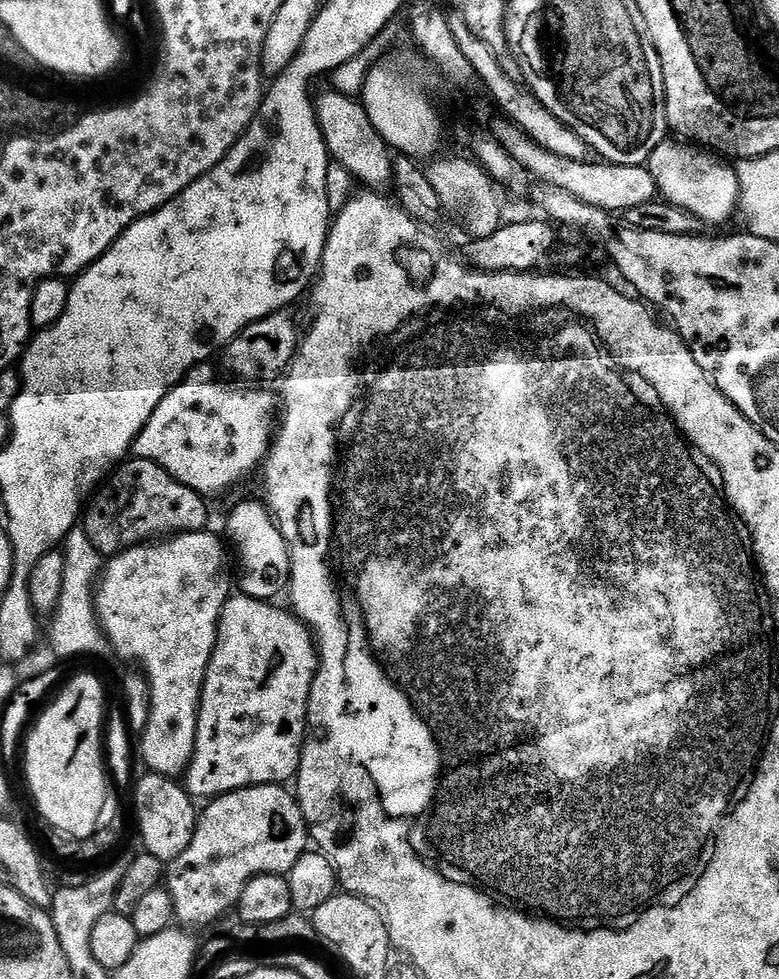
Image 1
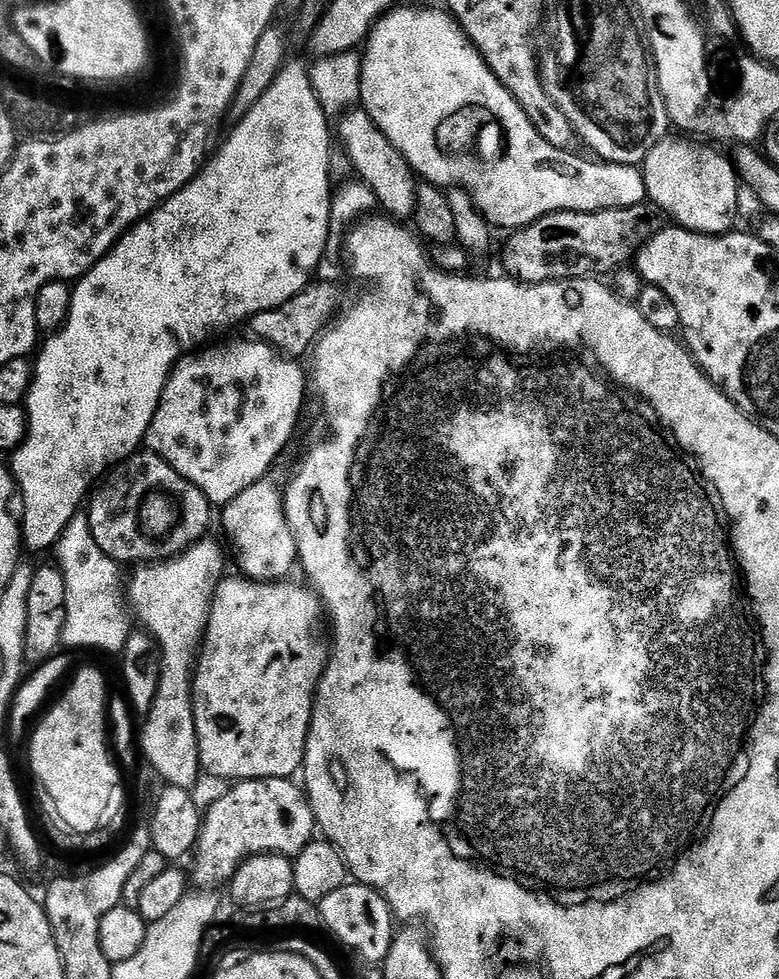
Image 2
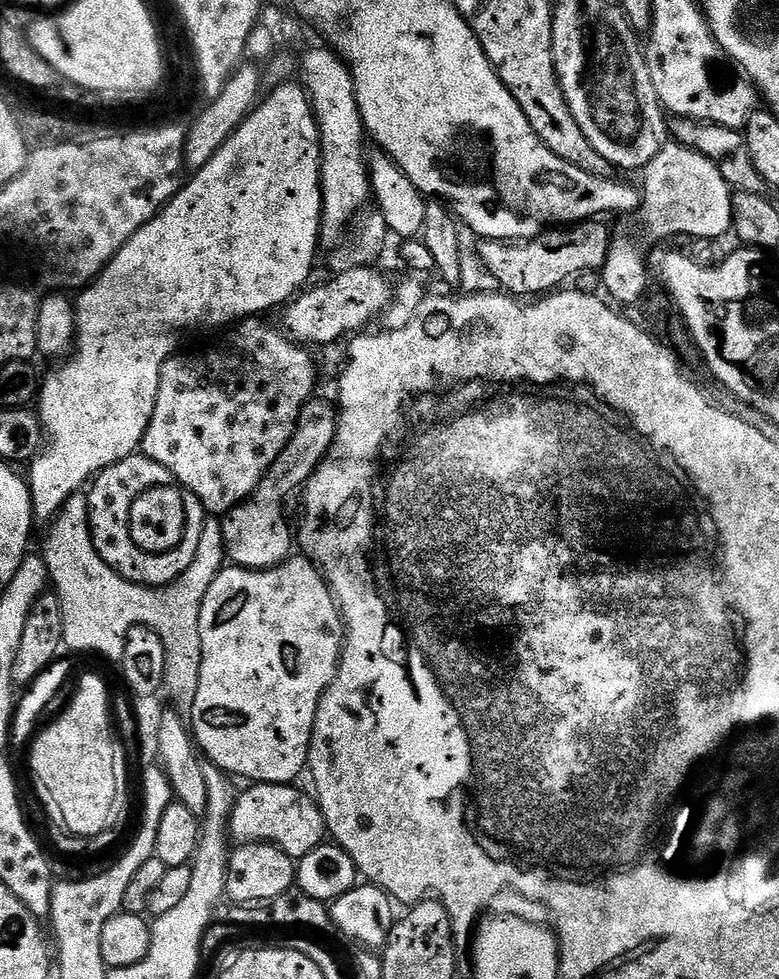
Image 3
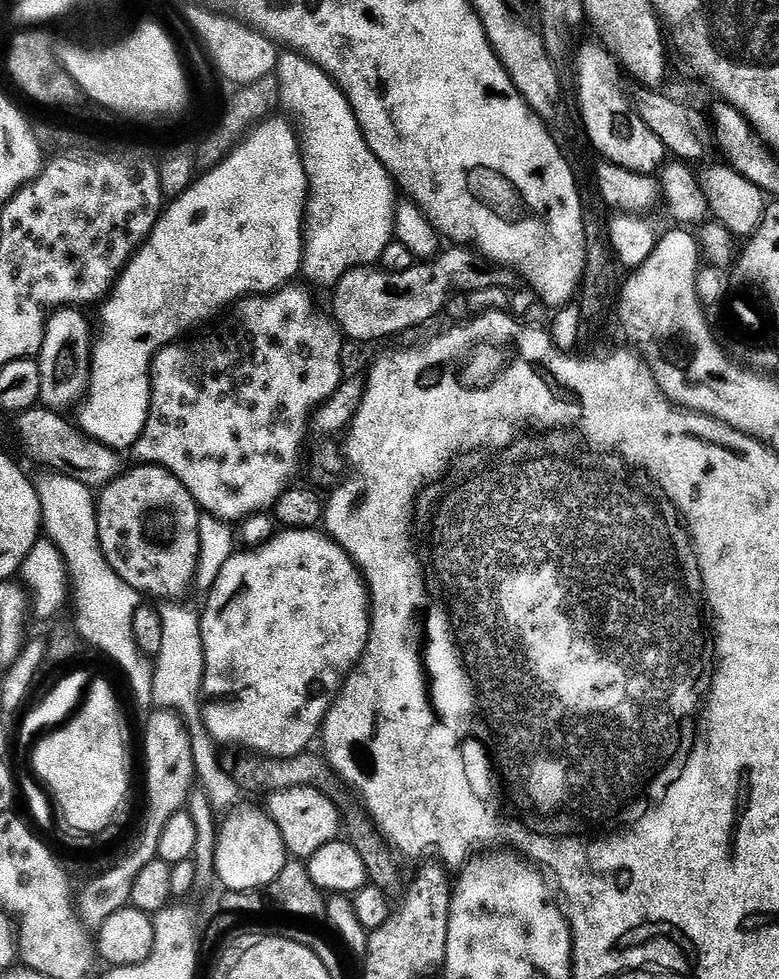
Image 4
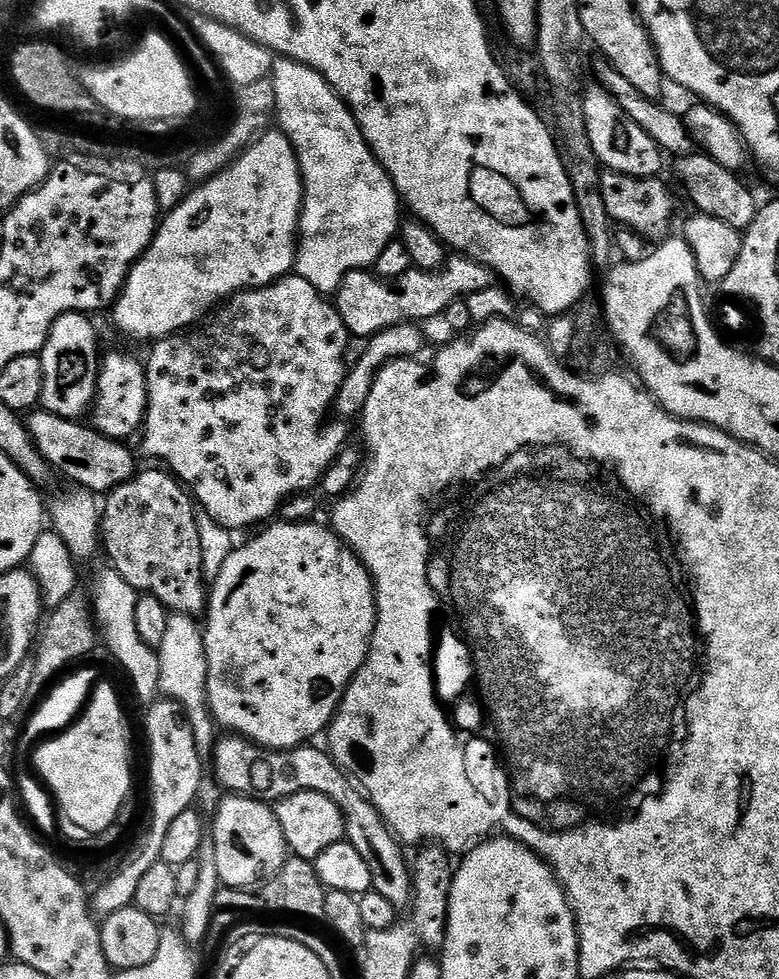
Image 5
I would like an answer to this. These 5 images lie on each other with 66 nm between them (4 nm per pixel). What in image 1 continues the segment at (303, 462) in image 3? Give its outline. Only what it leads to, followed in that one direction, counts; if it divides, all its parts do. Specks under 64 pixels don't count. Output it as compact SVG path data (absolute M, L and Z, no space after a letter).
M259 499L244 500L228 516L228 536L236 547L236 556L244 567L244 576L238 580L241 593L255 600L275 601L280 591L289 587L292 579L292 559L288 543L272 519L272 513Z

